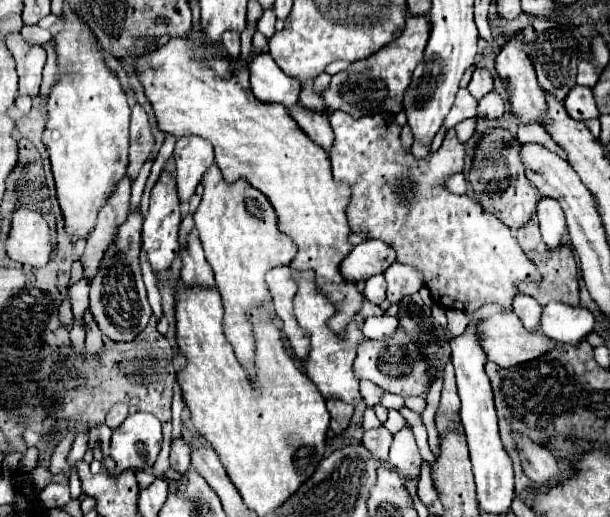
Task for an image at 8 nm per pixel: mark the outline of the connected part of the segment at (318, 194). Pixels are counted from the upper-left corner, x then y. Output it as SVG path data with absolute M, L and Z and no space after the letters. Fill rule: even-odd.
M176 38L164 46L158 46L148 56L150 56L150 64L148 64L148 58L144 58L138 64L138 72L140 72L140 82L146 90L146 96L154 108L158 128L162 132L168 132L174 136L196 134L196 136L202 136L208 142L212 142L214 152L216 152L216 164L222 170L224 180L236 182L238 178L246 178L254 188L264 192L278 214L280 230L296 242L298 254L292 260L292 264L288 268L270 270L266 274L266 282L268 282L270 294L272 294L272 300L274 300L276 314L280 316L280 320L284 324L284 328L282 328L284 336L288 338L290 346L294 348L294 354L298 358L304 358L308 354L308 338L298 328L296 318L292 314L292 296L296 294L296 282L292 280L290 272L292 270L314 270L316 272L318 292L322 292L338 310L338 314L328 322L328 326L334 332L344 330L346 322L350 320L352 314L356 314L356 310L360 308L360 302L364 298L356 290L356 284L346 282L338 272L338 264L352 250L352 246L348 244L350 228L346 222L346 204L350 198L350 188L346 184L332 180L330 162L328 162L326 152L320 146L316 146L314 142L310 142L310 138L306 134L302 134L300 126L294 122L294 118L288 114L288 110L284 106L262 104L252 96L250 90L246 96L244 88L248 88L248 72L240 68L240 74L234 74L232 72L234 62L230 62L228 54L222 48L206 44L206 42L200 44L200 40Z

